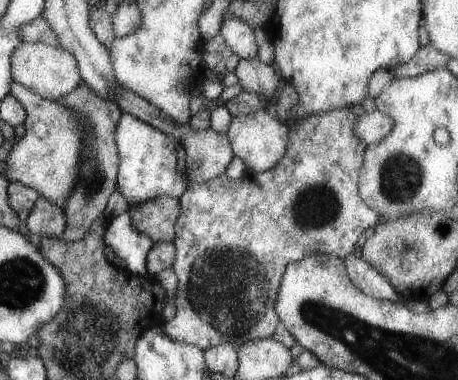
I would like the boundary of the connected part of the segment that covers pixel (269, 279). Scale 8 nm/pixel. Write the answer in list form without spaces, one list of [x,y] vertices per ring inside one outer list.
[[[347,107],[296,119],[289,122],[287,150],[281,157],[281,160],[276,165],[273,165],[273,168],[263,172],[247,170],[239,180],[231,180],[224,174],[204,183],[193,183],[188,180],[189,186],[178,198],[181,214],[177,217],[174,226],[176,253],[172,267],[178,278],[176,295],[174,296],[176,314],[168,322],[163,321],[161,330],[164,332],[164,335],[167,335],[174,341],[199,347],[202,351],[221,343],[231,343],[237,348],[239,345],[245,344],[250,340],[268,339],[276,331],[277,326],[281,322],[281,319],[274,310],[274,302],[276,301],[278,288],[280,287],[286,266],[289,263],[297,262],[303,257],[314,255],[315,253],[336,256],[345,260],[355,250],[357,240],[361,238],[365,230],[370,226],[375,227],[379,222],[382,222],[378,212],[369,208],[368,204],[365,204],[365,201],[358,193],[358,176],[368,144],[359,140],[355,134],[354,126],[357,119],[358,115]]]

